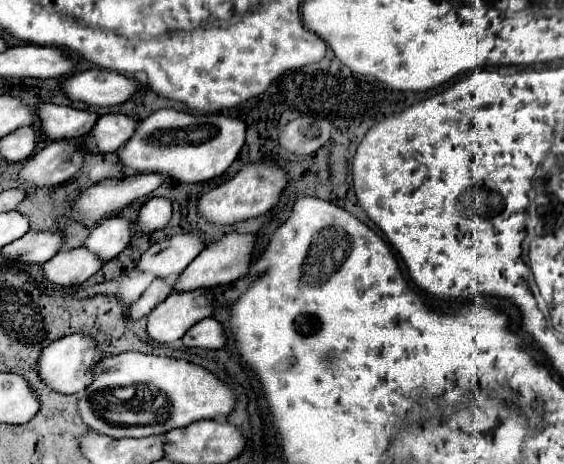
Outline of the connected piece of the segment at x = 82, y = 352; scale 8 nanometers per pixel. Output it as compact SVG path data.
M74 333L54 341L42 351L38 359L38 373L42 381L58 393L80 393L86 387L90 387L90 379L94 379L94 363L100 363L102 357L106 357L106 351L102 351L98 343L90 339L90 335Z

